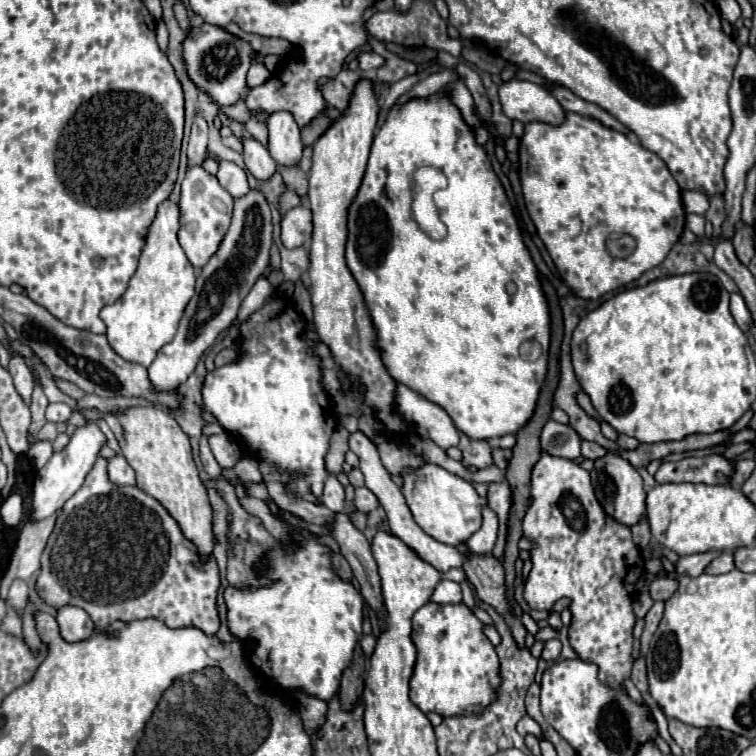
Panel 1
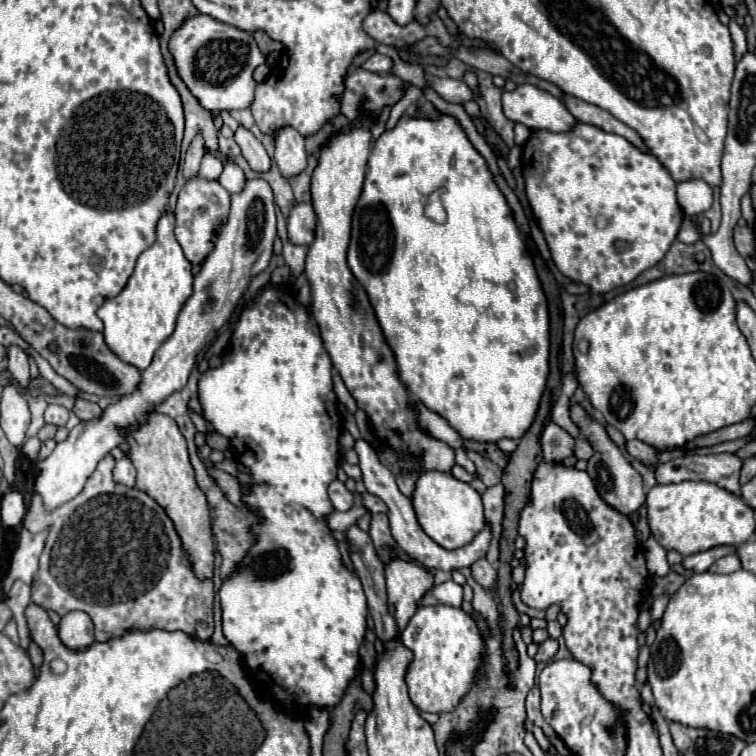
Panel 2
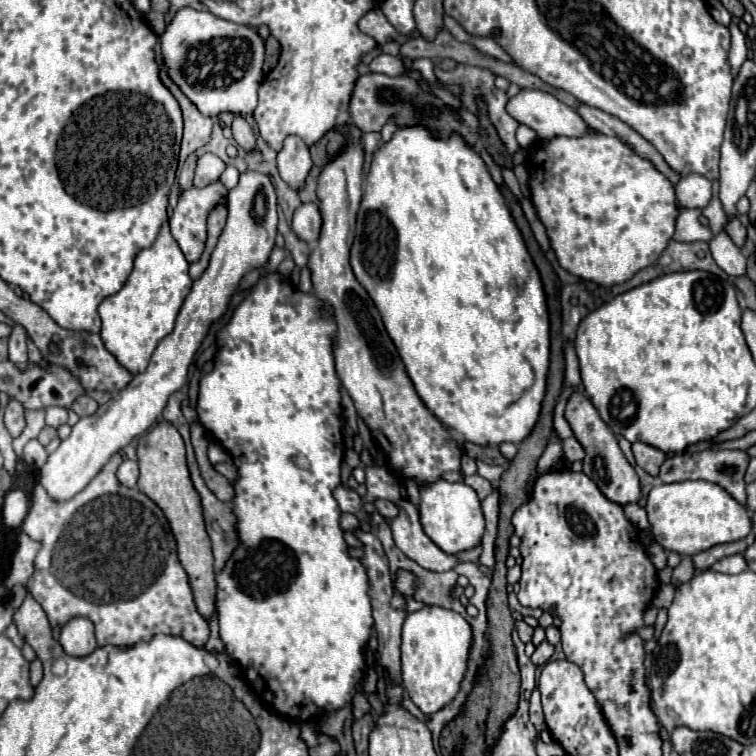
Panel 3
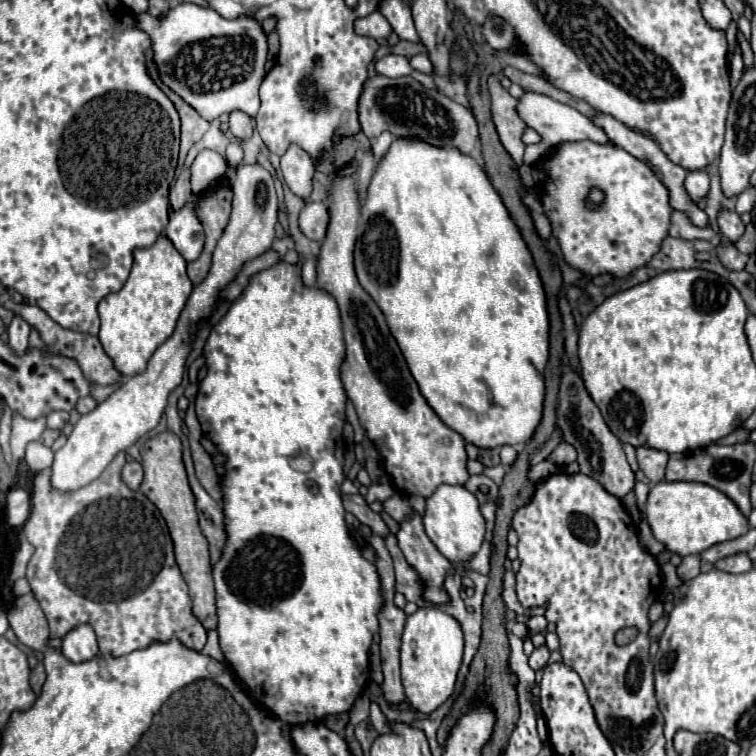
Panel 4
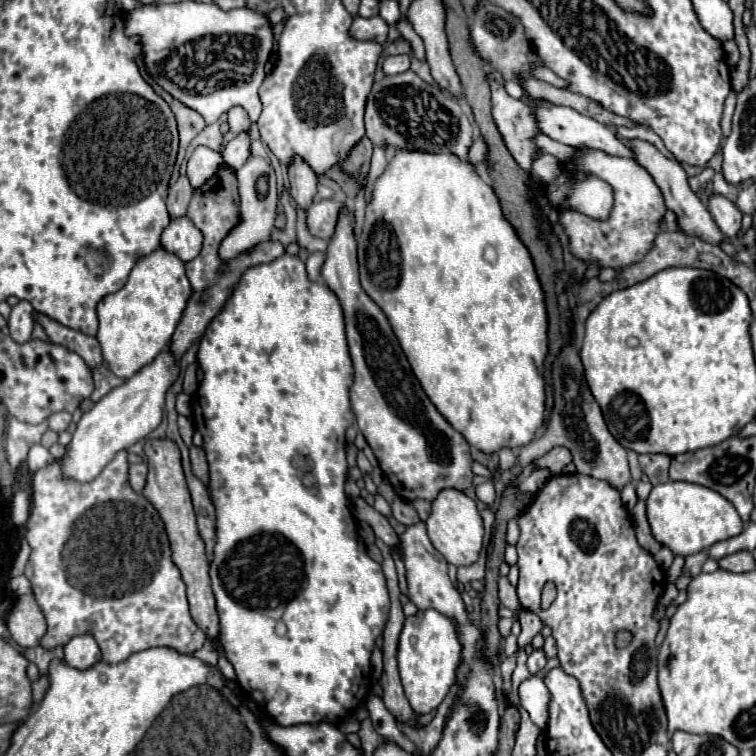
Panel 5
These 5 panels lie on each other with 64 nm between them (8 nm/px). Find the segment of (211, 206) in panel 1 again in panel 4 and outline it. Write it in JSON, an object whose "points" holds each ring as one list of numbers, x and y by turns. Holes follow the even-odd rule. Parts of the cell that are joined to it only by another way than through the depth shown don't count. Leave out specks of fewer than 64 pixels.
{"points":[[192,200,180,212,170,216,170,224,164,230,164,236,172,242,172,246,182,254,186,262,196,260,204,246,204,230,196,216,192,216]]}

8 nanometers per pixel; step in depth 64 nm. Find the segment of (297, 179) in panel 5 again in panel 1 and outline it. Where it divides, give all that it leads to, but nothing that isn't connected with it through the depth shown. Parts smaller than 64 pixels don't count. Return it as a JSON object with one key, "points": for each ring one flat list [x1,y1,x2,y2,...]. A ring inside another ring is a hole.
{"points":[[274,112,266,120,268,132,270,132,270,156,280,166,298,166,302,158,302,138,300,128,292,120,292,114,288,112]]}

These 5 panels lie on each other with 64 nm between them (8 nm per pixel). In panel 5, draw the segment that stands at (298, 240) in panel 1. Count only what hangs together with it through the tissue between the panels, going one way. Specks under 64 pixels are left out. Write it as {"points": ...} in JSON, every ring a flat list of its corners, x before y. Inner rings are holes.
{"points":[[322,200,322,202,314,202,312,208,308,208,306,212,306,222,308,228,314,236,330,240,334,236,340,212,346,204,342,200]]}

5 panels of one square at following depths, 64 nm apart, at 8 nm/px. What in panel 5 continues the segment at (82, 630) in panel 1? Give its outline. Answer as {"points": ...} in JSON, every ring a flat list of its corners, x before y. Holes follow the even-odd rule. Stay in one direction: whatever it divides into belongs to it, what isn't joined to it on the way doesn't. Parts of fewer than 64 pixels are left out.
{"points":[[90,634,74,636,64,646,64,656,66,656,66,664,76,668,76,670,86,670,86,668,90,668,102,660,100,648]]}

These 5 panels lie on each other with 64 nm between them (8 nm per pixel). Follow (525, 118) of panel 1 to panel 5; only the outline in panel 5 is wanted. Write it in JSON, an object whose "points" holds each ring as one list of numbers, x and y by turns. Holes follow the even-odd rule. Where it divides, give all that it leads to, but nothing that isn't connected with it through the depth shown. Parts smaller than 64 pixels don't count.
{"points":[[536,100,534,104,534,112,536,112,536,118,538,118,538,126,540,130,562,142,562,144,570,144,570,146,576,146,576,148,592,148,592,150,602,150,610,156,624,156,624,158,632,158,636,160,636,154,632,152,632,148,628,148,614,132,614,128,608,128,606,124,600,124,596,120,592,120,590,116,582,116,580,112,576,112,574,108,566,108,566,106,556,106,552,102,546,102,546,100]]}

